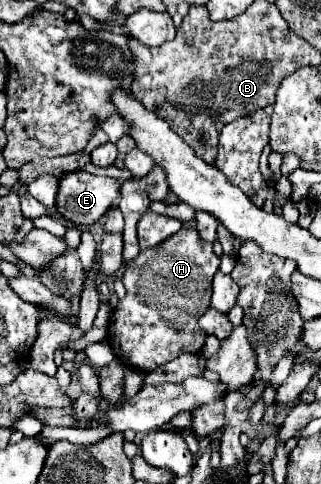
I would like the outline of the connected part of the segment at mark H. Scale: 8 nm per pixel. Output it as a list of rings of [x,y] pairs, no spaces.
[[[187,228],[165,240],[165,244],[143,250],[135,260],[127,262],[123,272],[127,294],[115,306],[107,326],[107,340],[115,356],[133,370],[153,372],[185,352],[199,354],[207,336],[197,320],[209,310],[211,280],[217,270],[219,258],[213,246],[205,244],[197,230]]]

